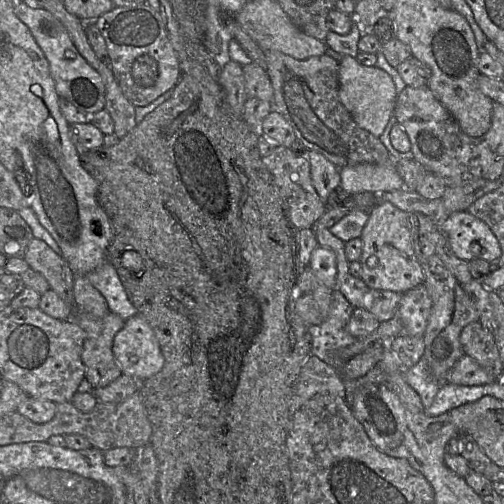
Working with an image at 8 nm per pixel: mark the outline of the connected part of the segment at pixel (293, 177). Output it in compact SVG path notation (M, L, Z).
M276 145L266 156L262 157L263 163L271 173L277 186L278 194L286 205L287 216L296 230L311 228L326 210L326 205L317 194L310 176L310 163L289 148Z

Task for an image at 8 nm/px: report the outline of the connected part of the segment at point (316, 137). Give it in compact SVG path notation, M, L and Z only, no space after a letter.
M266 50L266 72L274 90L272 110L279 112L292 127L297 141L308 150L322 154L338 169L361 163L385 164L391 162L391 156L381 140L361 128L353 119L339 98L339 62L328 53L298 60L276 50Z

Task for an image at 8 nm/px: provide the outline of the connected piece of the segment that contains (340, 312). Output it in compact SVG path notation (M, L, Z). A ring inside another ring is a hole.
M334 289L331 295L331 304L326 319L319 325L308 326L308 331L311 335L311 354L316 356L330 366L342 367L342 363L347 361L340 361L339 352L353 344L357 338L353 337L347 331L347 323L351 317L354 307L348 302L344 295Z

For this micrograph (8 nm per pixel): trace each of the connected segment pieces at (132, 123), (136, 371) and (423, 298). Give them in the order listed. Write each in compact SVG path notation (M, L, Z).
M93 61L90 65L100 74L105 86L105 109L114 123L114 135L119 139L128 134L136 125L135 106L124 96L109 65Z
M139 314L126 319L115 335L113 354L122 374L139 382L158 373L164 365L154 331Z
M421 284L402 294L396 315L402 323L401 334L423 336L431 313L432 300Z

